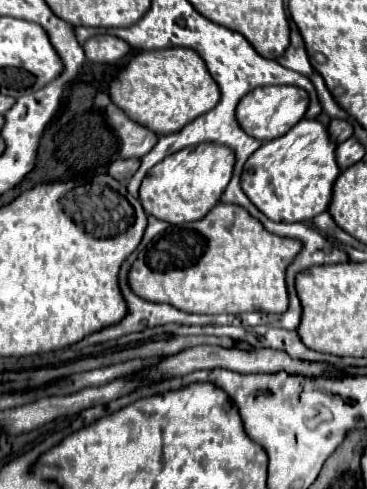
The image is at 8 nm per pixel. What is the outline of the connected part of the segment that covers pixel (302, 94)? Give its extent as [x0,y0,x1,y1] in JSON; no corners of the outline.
[235,86,309,142]

